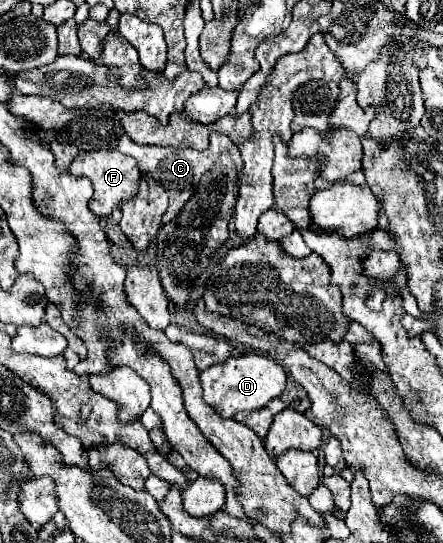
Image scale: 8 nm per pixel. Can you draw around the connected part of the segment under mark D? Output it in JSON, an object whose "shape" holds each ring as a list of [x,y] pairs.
{"shape":[[[243,354],[229,358],[227,362],[209,366],[201,372],[203,400],[223,418],[233,418],[237,412],[253,412],[263,408],[269,400],[277,398],[285,390],[287,374],[283,366],[261,354]]]}

